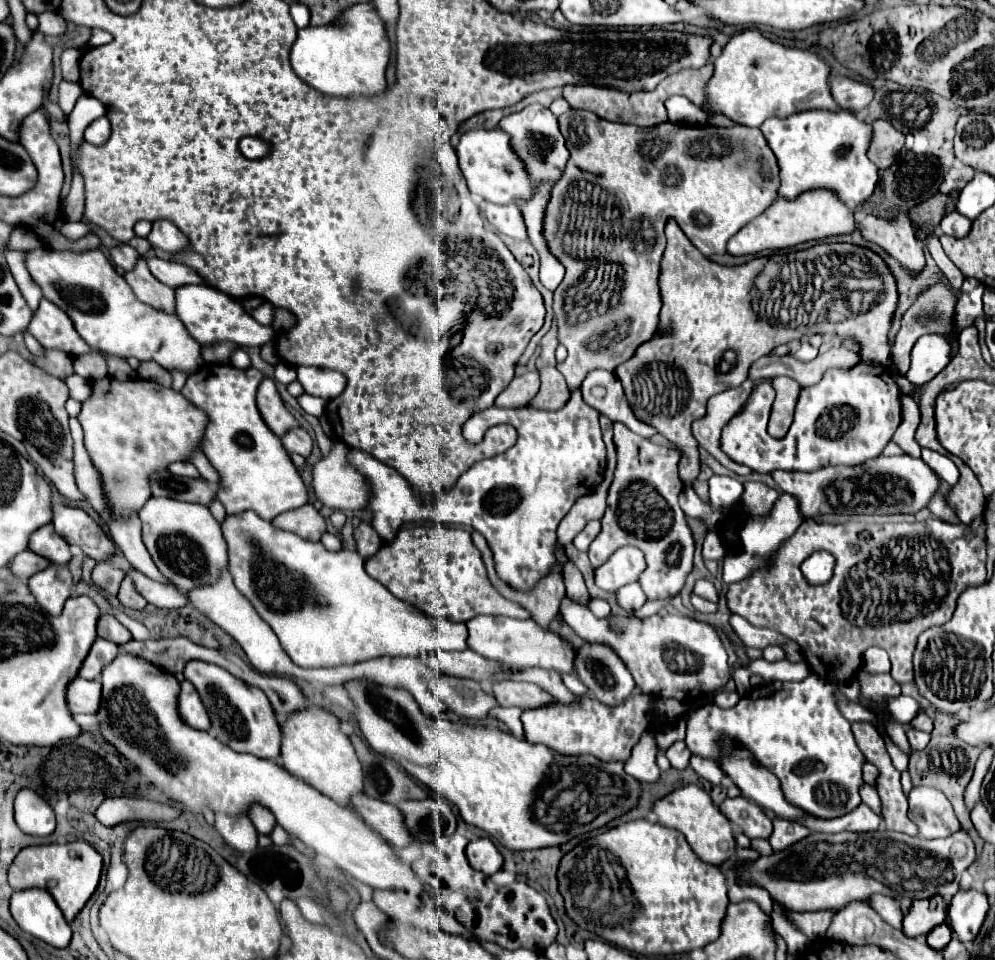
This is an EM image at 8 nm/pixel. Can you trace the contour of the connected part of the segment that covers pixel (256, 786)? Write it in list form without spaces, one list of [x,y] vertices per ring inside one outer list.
[[[120,650],[116,660],[104,668],[100,682],[102,704],[98,716],[104,738],[138,766],[140,774],[172,802],[192,812],[202,812],[208,806],[214,812],[228,812],[232,816],[240,812],[246,814],[250,804],[260,802],[272,810],[288,834],[298,836],[316,854],[330,858],[338,868],[366,886],[374,890],[404,890],[416,896],[430,894],[430,886],[394,854],[376,830],[366,826],[360,816],[354,816],[352,810],[338,806],[274,762],[252,754],[238,754],[208,732],[188,728],[180,716],[176,716],[176,692],[180,684],[174,674],[156,668],[136,654]]]

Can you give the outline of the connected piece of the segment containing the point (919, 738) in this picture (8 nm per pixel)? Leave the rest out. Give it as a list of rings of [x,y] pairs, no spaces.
[[[908,728],[908,730],[906,730],[906,736],[908,736],[910,748],[912,748],[914,752],[922,750],[922,748],[928,744],[928,740],[930,740],[930,734],[920,732],[920,730],[914,730],[914,728]]]

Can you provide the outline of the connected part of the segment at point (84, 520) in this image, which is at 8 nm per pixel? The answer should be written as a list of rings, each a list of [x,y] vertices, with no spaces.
[[[52,504],[52,526],[70,546],[78,546],[94,560],[106,560],[116,552],[104,530],[80,508]]]

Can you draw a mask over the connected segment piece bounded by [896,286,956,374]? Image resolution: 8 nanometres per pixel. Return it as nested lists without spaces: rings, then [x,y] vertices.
[[[934,286],[902,314],[902,326],[896,334],[896,364],[904,374],[910,366],[910,348],[918,336],[928,332],[952,332],[952,308],[956,298],[944,286]]]

